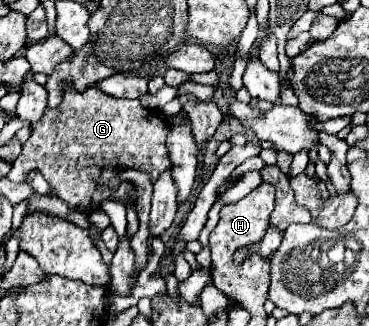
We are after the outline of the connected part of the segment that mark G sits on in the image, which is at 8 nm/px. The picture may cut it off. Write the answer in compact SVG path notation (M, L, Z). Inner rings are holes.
M65 84L61 104L57 108L45 108L41 120L33 126L31 138L23 144L23 154L27 154L29 160L37 161L37 170L53 186L55 194L67 202L69 208L81 212L99 210L99 204L105 198L115 198L123 204L135 202L135 186L131 182L123 180L119 190L111 194L109 180L129 168L147 172L153 180L157 180L161 172L171 168L165 146L169 124L161 118L163 116L159 112L141 108L139 100L113 98L101 92L97 86L77 92ZM105 152L113 154L119 164L105 164ZM97 184L101 184L101 188L97 188Z

